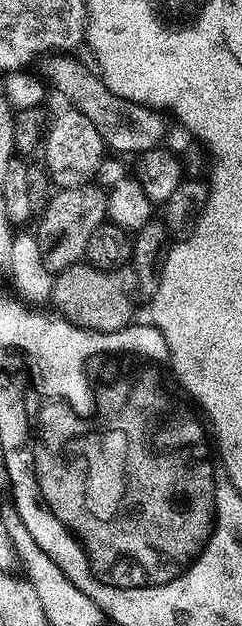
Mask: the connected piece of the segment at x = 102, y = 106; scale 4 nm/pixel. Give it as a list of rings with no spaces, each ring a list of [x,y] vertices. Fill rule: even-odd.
[[[57,53],[42,58],[40,72],[38,72],[40,78],[52,90],[54,88],[65,98],[62,100],[90,119],[108,150],[113,149],[115,151],[112,152],[119,155],[126,155],[125,153],[141,155],[158,146],[164,140],[162,137],[165,125],[162,121],[164,119],[162,114],[155,111],[154,108],[129,102],[128,99],[113,94],[89,65],[88,68],[75,57],[67,53]]]

